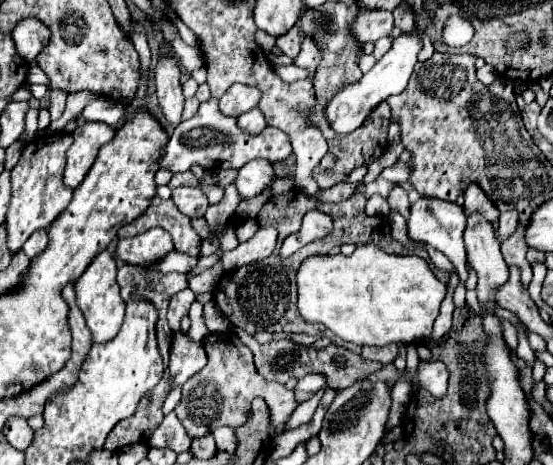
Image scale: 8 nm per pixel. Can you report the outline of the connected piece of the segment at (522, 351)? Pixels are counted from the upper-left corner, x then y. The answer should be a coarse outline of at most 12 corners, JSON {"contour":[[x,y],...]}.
{"contour":[[516,325],[514,353],[532,365],[536,355],[528,345],[524,325]]}

